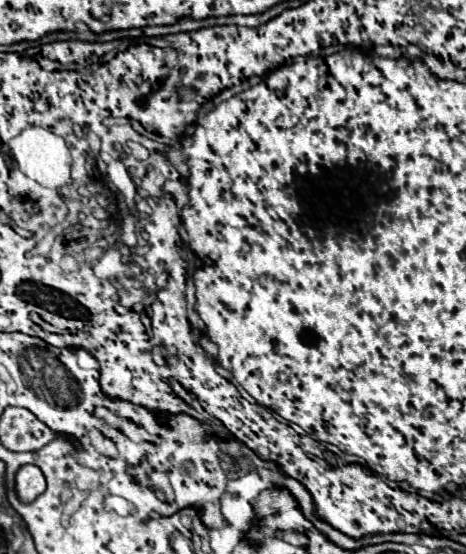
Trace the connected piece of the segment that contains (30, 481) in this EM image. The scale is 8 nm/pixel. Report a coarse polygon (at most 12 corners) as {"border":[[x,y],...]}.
{"border":[[28,464],[16,472],[16,494],[32,502],[46,480],[38,466]]}

